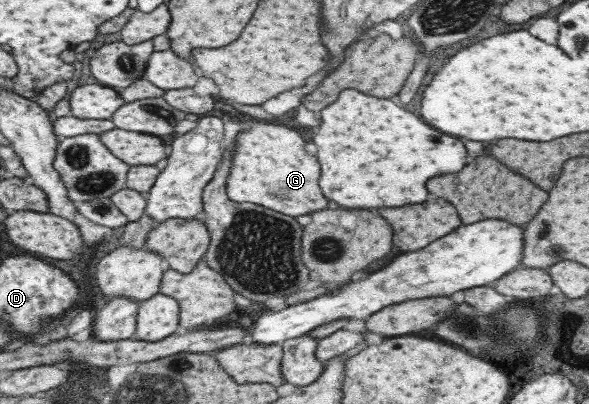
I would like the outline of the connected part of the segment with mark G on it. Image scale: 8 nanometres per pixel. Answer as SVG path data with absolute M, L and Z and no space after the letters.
M253 119L241 123L235 143L226 176L225 192L230 201L257 204L293 218L326 207L318 187L318 163L306 155L304 139L295 130Z

